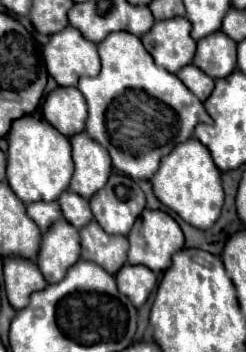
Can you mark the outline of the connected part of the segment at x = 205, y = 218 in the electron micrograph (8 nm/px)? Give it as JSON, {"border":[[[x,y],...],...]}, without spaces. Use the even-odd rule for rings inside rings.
{"border":[[[198,138],[182,142],[180,146],[176,146],[176,150],[172,150],[172,154],[166,154],[160,160],[160,168],[152,178],[152,188],[164,206],[174,210],[188,224],[202,230],[210,228],[218,220],[224,204],[220,170],[212,162],[208,148]]]}

